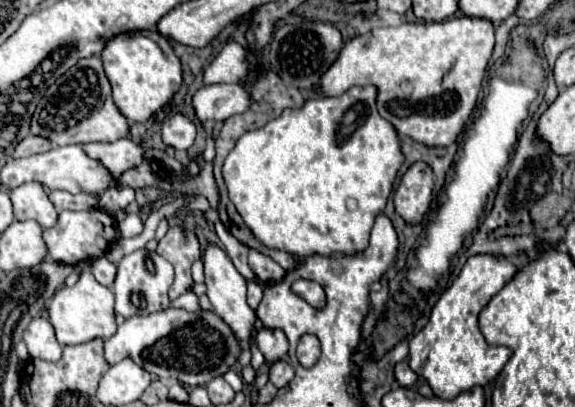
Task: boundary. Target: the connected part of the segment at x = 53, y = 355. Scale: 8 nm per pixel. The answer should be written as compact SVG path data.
M33 318L23 334L31 358L41 358L55 362L61 358L61 346L55 340L53 326L45 318Z

